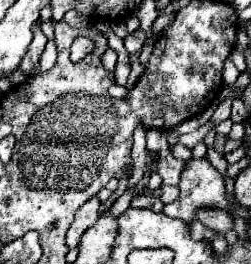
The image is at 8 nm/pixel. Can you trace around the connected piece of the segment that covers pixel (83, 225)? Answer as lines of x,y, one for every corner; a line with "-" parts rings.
93,196
91,200
87,200
87,204
83,204
83,208
79,208
79,212
75,212
75,220
71,224
71,228
67,230
67,246
69,248
75,248
81,234
91,226
95,224
97,220
97,212
99,212
99,206
101,206
101,200
97,196

